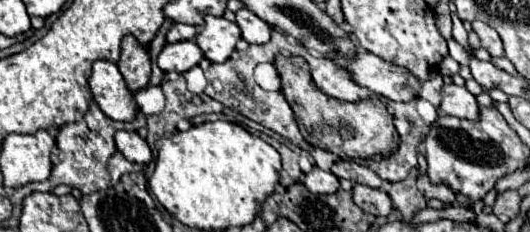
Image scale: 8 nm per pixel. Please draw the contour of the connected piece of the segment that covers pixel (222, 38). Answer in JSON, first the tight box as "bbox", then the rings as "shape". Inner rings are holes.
{"bbox":[196,17,240,63],"shape":[[[204,17],[204,25],[196,35],[196,45],[202,49],[204,57],[212,63],[226,61],[226,49],[236,49],[240,41],[240,29],[224,17]]]}

